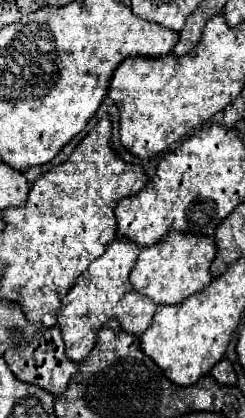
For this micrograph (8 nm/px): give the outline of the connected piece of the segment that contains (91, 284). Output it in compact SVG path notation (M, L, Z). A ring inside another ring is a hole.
M116 237L106 247L104 255L90 263L90 267L78 277L74 287L62 299L62 307L58 311L58 327L66 343L66 355L72 361L80 363L84 357L88 357L88 353L96 345L96 333L108 319L120 319L120 325L134 335L142 335L150 327L156 313L156 303L150 297L134 291L128 281L130 269L134 267L138 253L140 245L128 241L128 237Z

